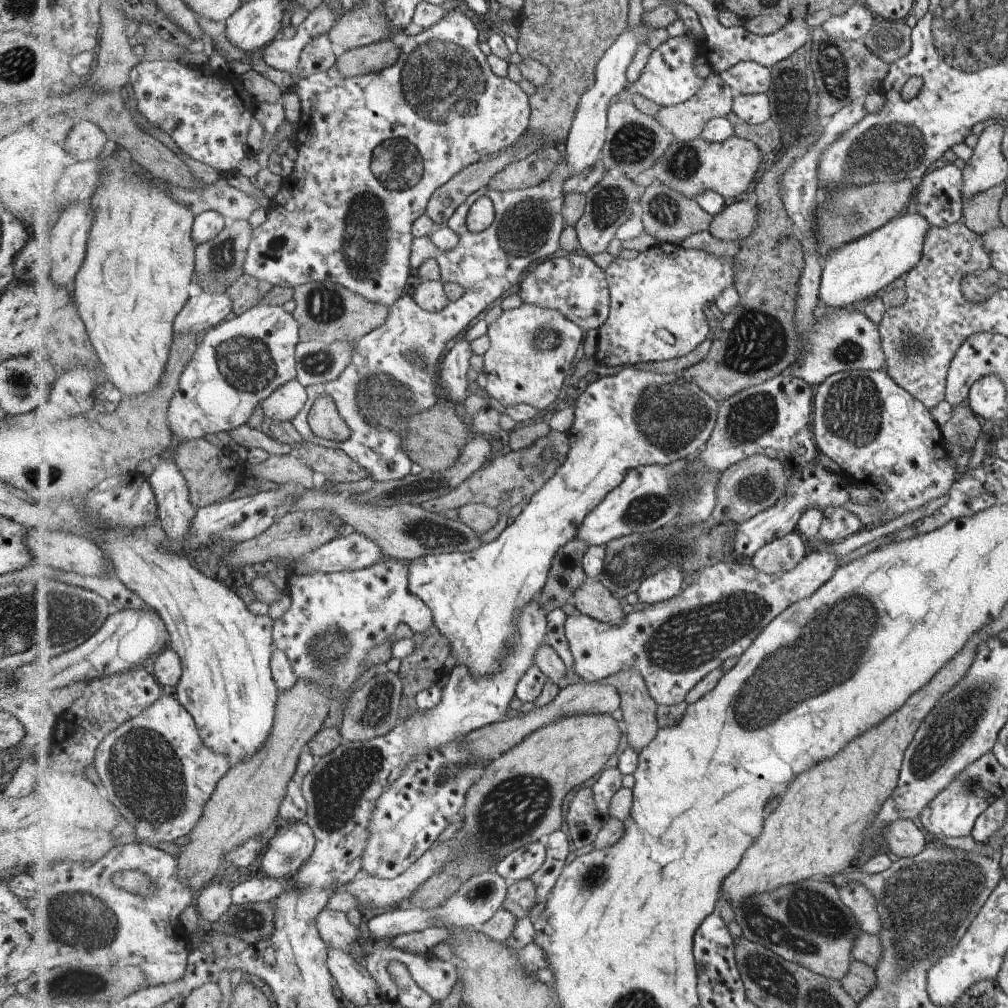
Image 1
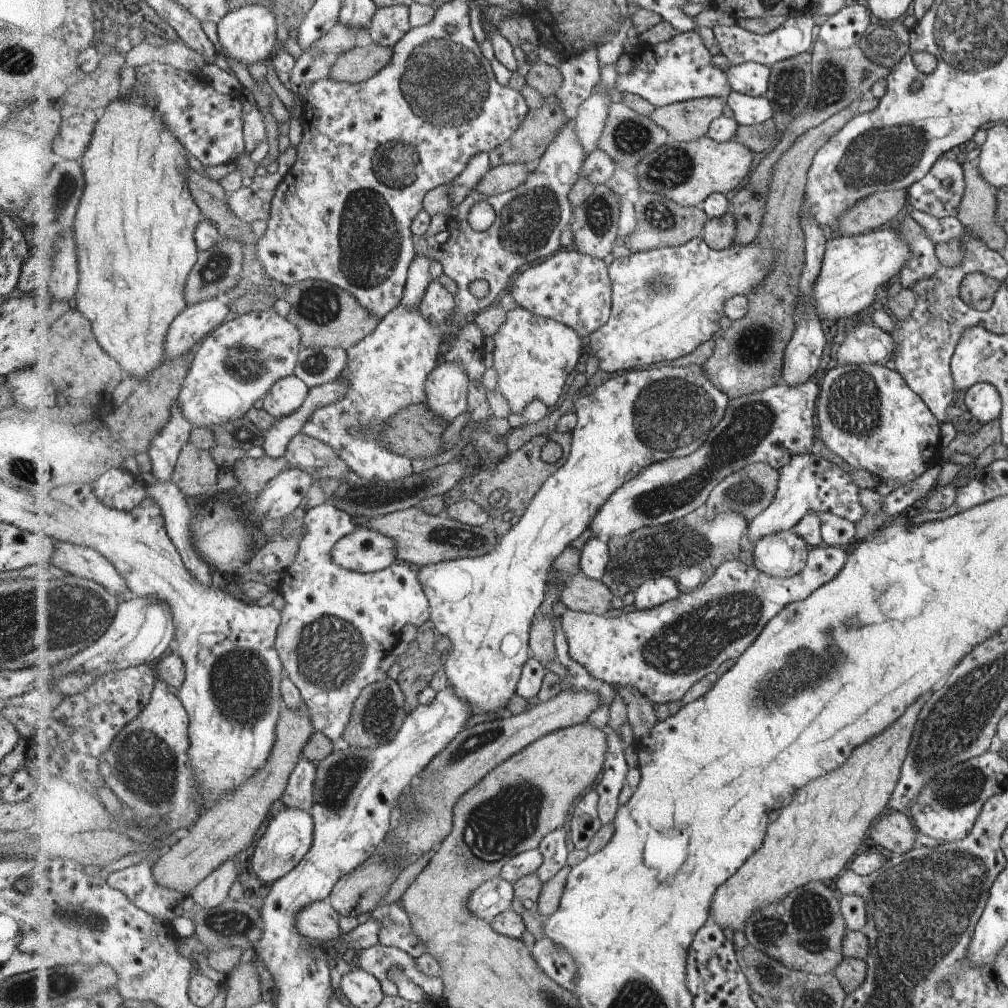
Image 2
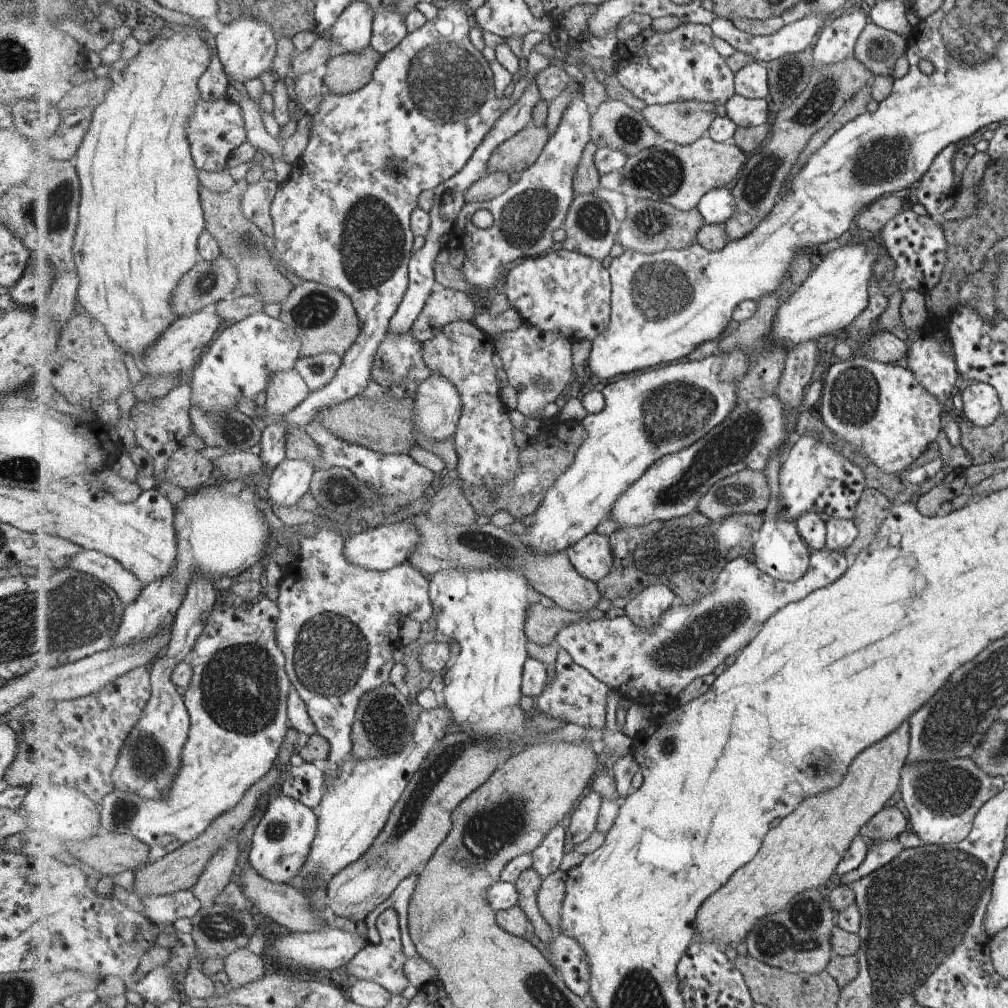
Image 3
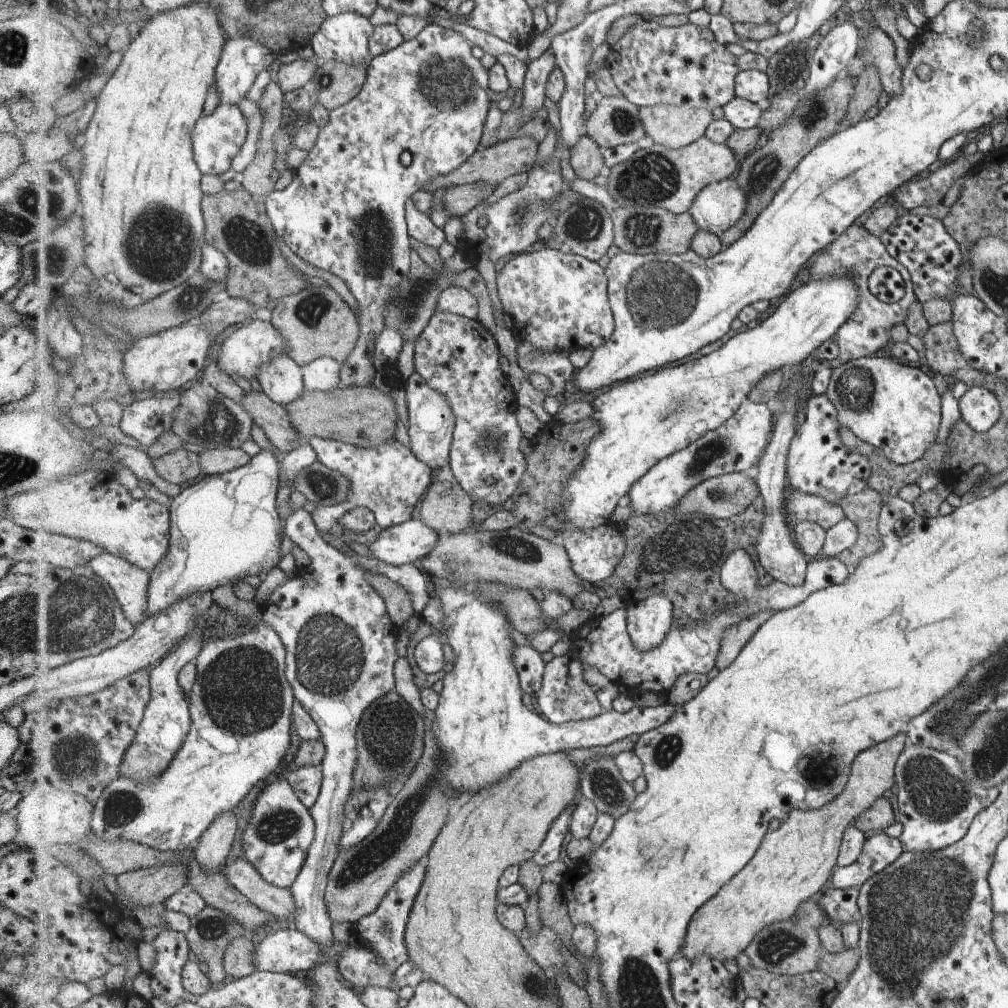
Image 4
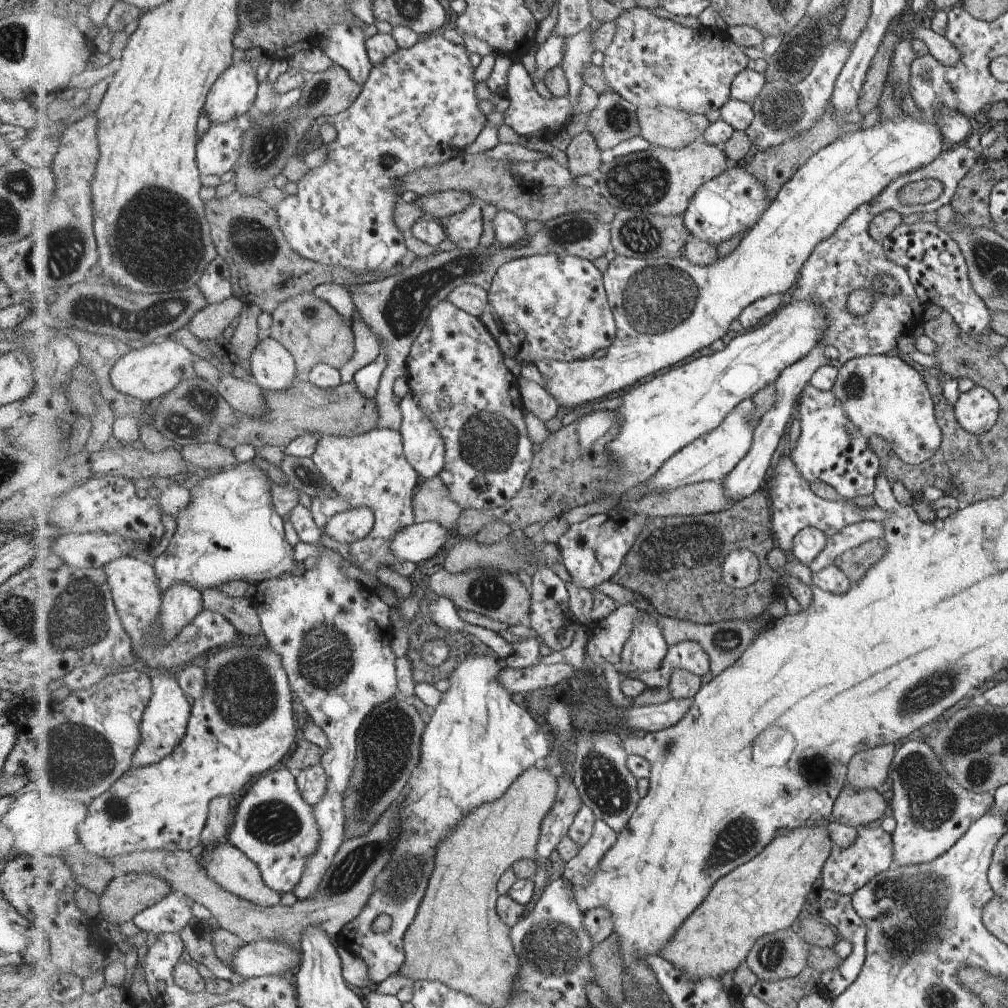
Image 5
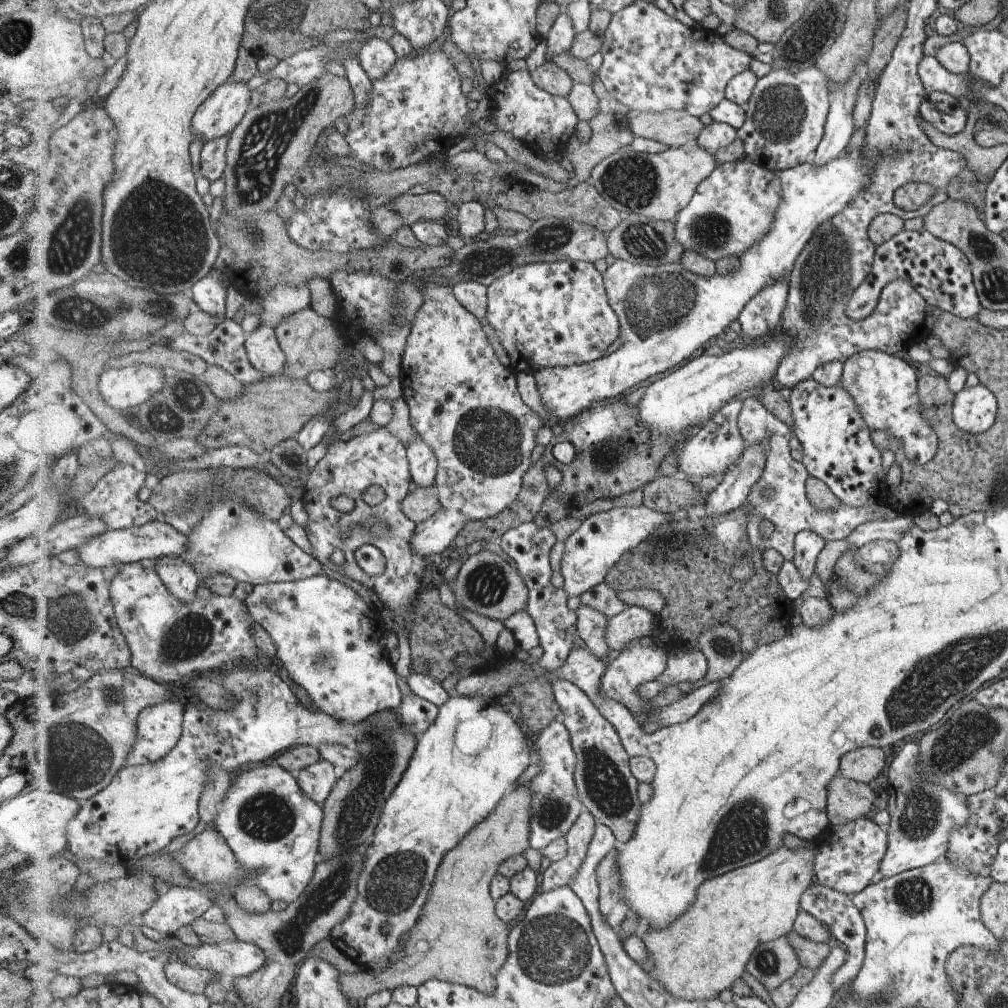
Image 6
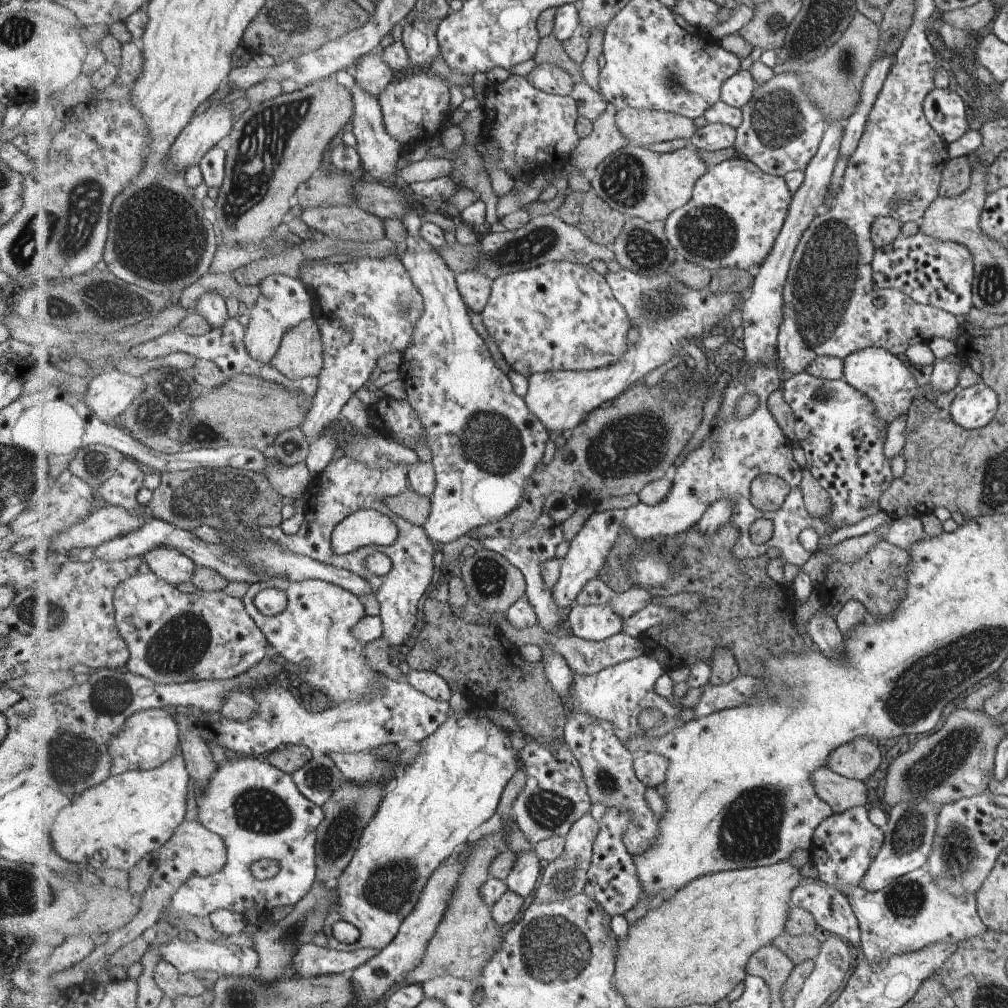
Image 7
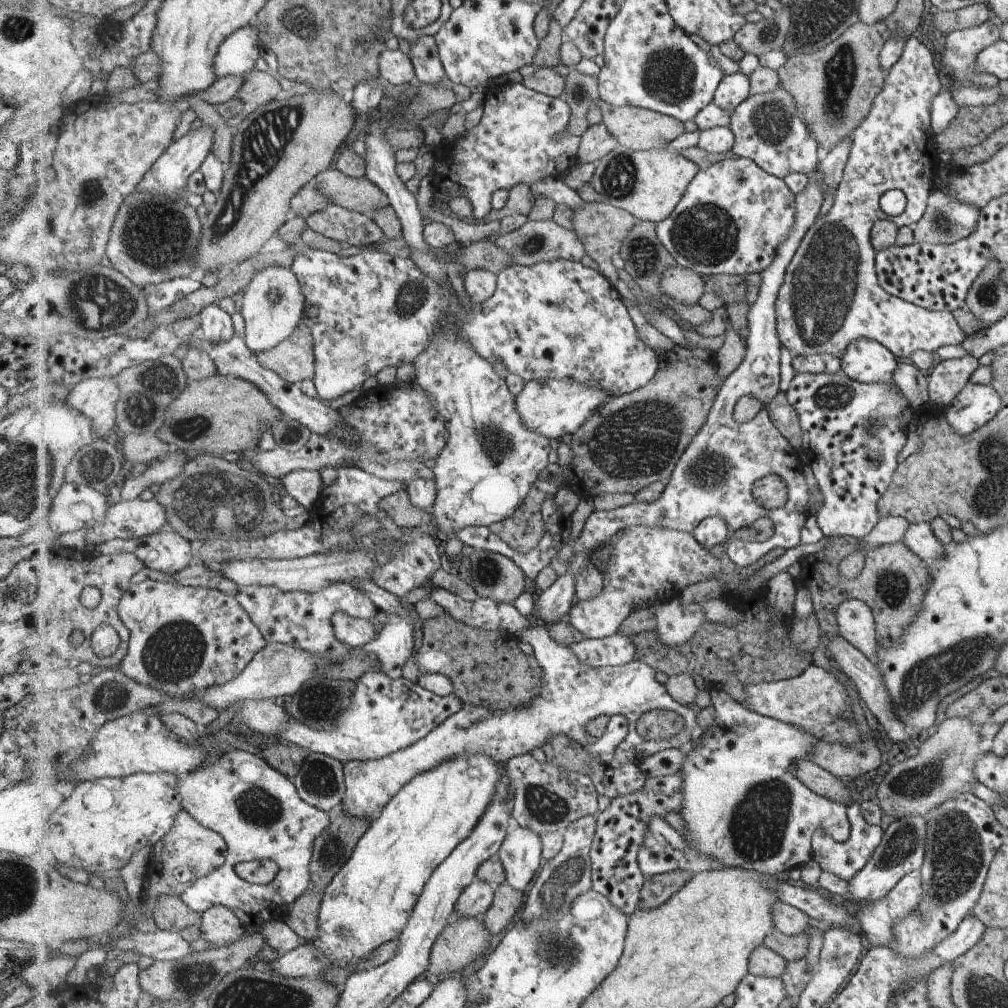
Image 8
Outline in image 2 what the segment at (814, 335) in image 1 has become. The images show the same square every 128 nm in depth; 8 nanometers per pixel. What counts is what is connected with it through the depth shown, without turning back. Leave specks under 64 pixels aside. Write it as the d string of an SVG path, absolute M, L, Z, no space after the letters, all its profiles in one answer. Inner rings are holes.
M866 319L849 332L836 352L835 361L841 366L847 364L884 366L892 359L893 340L877 324Z

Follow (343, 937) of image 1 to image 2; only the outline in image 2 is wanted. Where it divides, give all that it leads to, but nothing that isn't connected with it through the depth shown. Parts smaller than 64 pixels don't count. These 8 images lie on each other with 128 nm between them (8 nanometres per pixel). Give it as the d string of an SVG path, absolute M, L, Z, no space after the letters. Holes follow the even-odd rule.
M326 901L317 902L305 909L297 918L297 928L301 934L322 945L331 945L341 940L341 915Z

